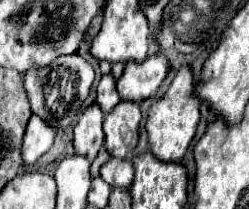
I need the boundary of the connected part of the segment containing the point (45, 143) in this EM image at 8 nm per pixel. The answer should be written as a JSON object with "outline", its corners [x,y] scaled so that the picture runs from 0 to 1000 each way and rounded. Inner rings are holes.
{"outline":[[[129,555],[104,632],[96,632],[96,679],[88,679],[88,794],[112,813],[120,794],[145,785],[145,766],[193,727],[225,651],[225,622],[193,593],[177,593],[153,555]]]}

